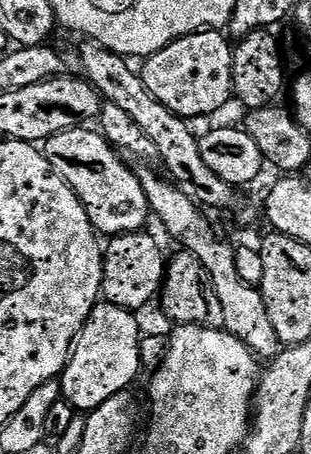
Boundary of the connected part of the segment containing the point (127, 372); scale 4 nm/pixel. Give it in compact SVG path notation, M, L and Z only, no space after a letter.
M100 301L94 306L82 327L82 332L74 340L70 359L60 376L62 398L74 408L75 412L94 411L100 405L104 405L104 401L116 397L121 391L133 388L134 378L142 367L142 331L138 328L138 318L135 312L120 309L120 305Z

